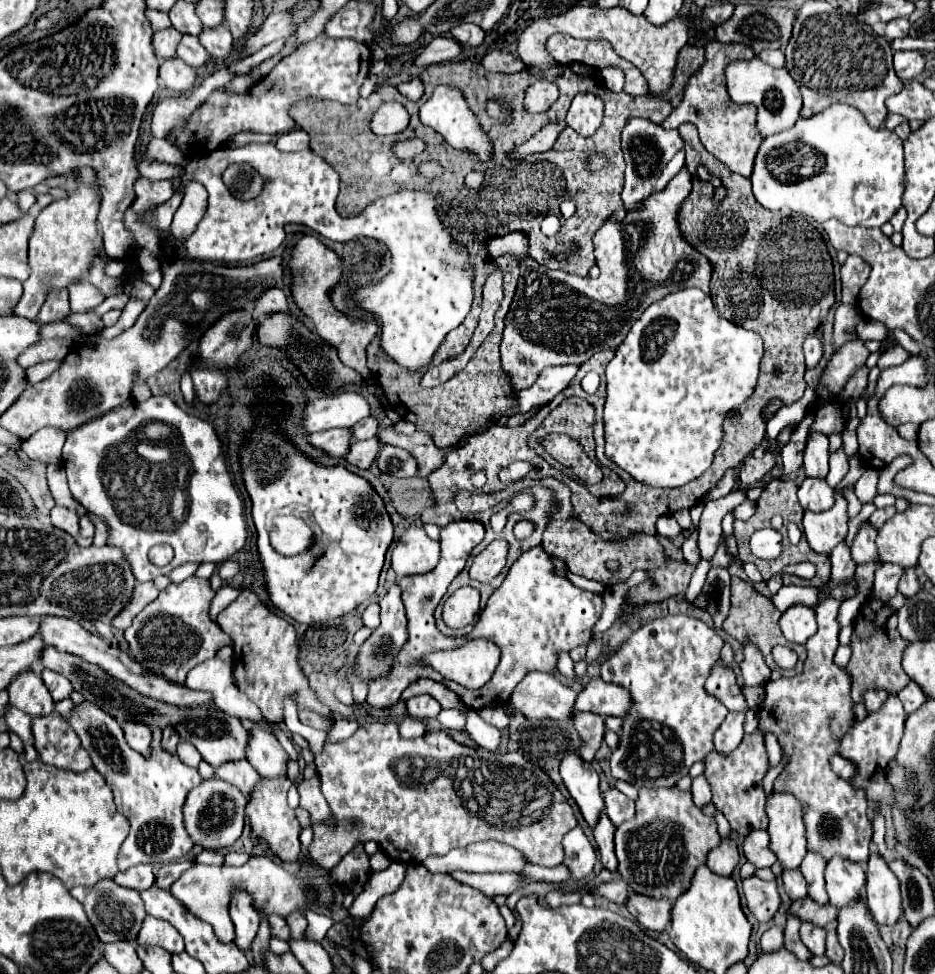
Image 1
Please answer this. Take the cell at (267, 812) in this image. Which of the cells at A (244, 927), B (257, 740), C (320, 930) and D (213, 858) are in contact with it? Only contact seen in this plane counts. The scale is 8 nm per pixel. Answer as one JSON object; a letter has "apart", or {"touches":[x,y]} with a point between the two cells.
{"A":"apart","B":{"touches":[273,778]},"C":"apart","D":"apart"}

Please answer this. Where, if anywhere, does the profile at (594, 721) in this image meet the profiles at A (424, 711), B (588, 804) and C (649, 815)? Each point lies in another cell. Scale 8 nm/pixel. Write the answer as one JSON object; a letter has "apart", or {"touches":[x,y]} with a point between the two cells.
{"A":"apart","B":{"touches":[582,759]},"C":"apart"}

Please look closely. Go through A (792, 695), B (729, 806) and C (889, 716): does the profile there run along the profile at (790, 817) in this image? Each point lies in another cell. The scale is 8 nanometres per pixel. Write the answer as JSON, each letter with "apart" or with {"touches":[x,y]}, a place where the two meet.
{"A":{"touches":[803,814]},"B":{"touches":[766,813]},"C":"apart"}

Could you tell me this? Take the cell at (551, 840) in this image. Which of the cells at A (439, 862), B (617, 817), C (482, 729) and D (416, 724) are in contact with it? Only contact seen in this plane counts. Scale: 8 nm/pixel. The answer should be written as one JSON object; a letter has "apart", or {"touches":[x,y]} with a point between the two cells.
{"A":{"touches":[477,842]},"B":"apart","C":{"touches":[488,750]},"D":{"touches":[408,737]}}

